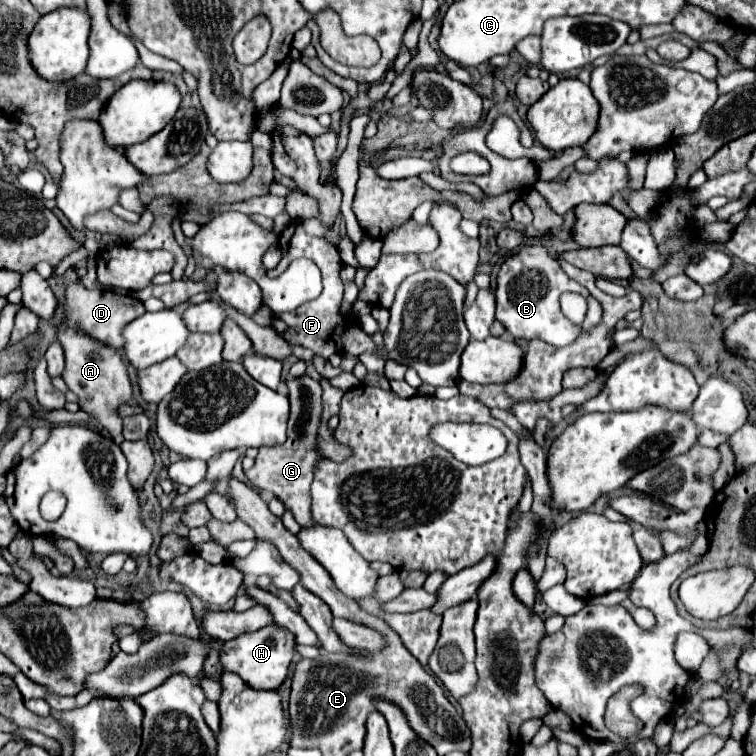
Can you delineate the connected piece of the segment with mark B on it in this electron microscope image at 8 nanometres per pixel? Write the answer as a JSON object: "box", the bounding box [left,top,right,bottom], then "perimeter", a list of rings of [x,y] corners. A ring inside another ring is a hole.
{"box":[495,244,601,346],"perimeter":[[[533,244],[523,246],[517,254],[509,256],[497,274],[497,312],[495,318],[505,326],[505,330],[515,340],[543,340],[553,346],[567,346],[579,336],[579,330],[589,330],[601,320],[601,304],[583,288],[579,282],[571,280],[559,266],[559,262],[547,252],[545,246]],[[563,292],[577,292],[587,300],[587,314],[581,326],[573,324],[563,316],[559,306],[559,296]]]}

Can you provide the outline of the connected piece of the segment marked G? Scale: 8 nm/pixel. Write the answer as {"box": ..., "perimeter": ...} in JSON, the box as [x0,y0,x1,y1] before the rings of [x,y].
{"box":[247,376,321,526],"perimeter":[[[301,376],[301,378],[287,378],[287,386],[289,386],[289,402],[291,402],[291,416],[289,416],[289,428],[287,428],[287,440],[285,444],[279,446],[261,446],[259,454],[255,458],[255,466],[251,470],[247,470],[247,478],[253,482],[253,486],[275,494],[295,516],[295,520],[301,526],[309,526],[313,524],[313,518],[309,514],[311,510],[311,494],[309,494],[309,486],[313,482],[313,466],[317,464],[317,458],[321,458],[321,454],[317,454],[315,450],[315,436],[317,436],[317,428],[319,428],[319,416],[321,416],[321,386],[317,380],[309,378],[309,376]]]}

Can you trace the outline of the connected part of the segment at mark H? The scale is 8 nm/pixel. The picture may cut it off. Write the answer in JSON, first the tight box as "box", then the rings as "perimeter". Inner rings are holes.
{"box":[219,624,295,690],"perimeter":[[[271,624],[251,634],[241,634],[231,642],[223,642],[219,662],[225,672],[237,674],[253,690],[277,690],[287,678],[287,670],[295,652],[295,638],[289,630]]]}

